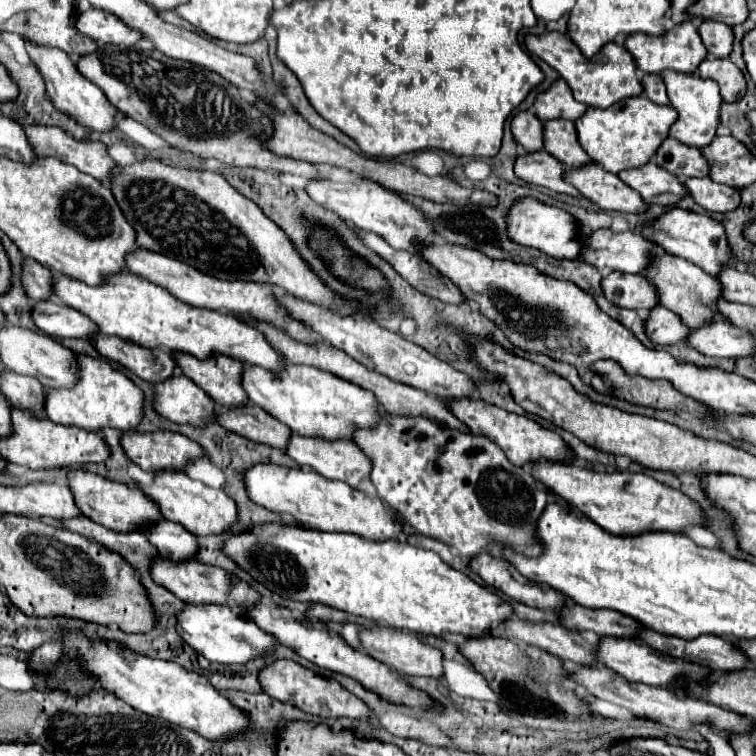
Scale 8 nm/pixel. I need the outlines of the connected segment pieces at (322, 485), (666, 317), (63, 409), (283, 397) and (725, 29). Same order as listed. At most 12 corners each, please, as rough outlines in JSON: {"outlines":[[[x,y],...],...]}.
{"outlines":[[[257,463],[247,497],[297,523],[369,539],[403,527],[381,499],[317,471]],[[659,305],[647,319],[653,343],[687,341],[691,327]],[[75,353],[73,387],[45,389],[45,417],[133,431],[143,391],[105,359]],[[251,365],[251,403],[293,433],[349,439],[383,417],[365,389],[309,365]],[[703,21],[699,35],[713,57],[729,57],[733,29]]]}

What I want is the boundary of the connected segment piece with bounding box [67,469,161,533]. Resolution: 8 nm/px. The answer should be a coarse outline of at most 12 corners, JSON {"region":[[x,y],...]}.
{"region":[[69,469],[77,509],[129,533],[161,519],[137,487]]}

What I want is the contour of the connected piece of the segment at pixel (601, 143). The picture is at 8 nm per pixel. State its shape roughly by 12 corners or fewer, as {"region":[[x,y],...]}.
{"region":[[647,95],[575,127],[609,173],[649,163],[679,113]]}

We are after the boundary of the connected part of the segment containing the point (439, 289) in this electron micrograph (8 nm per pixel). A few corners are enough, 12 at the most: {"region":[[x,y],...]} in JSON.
{"region":[[375,233],[361,235],[421,293],[455,305],[463,293],[423,257],[393,249]]}

